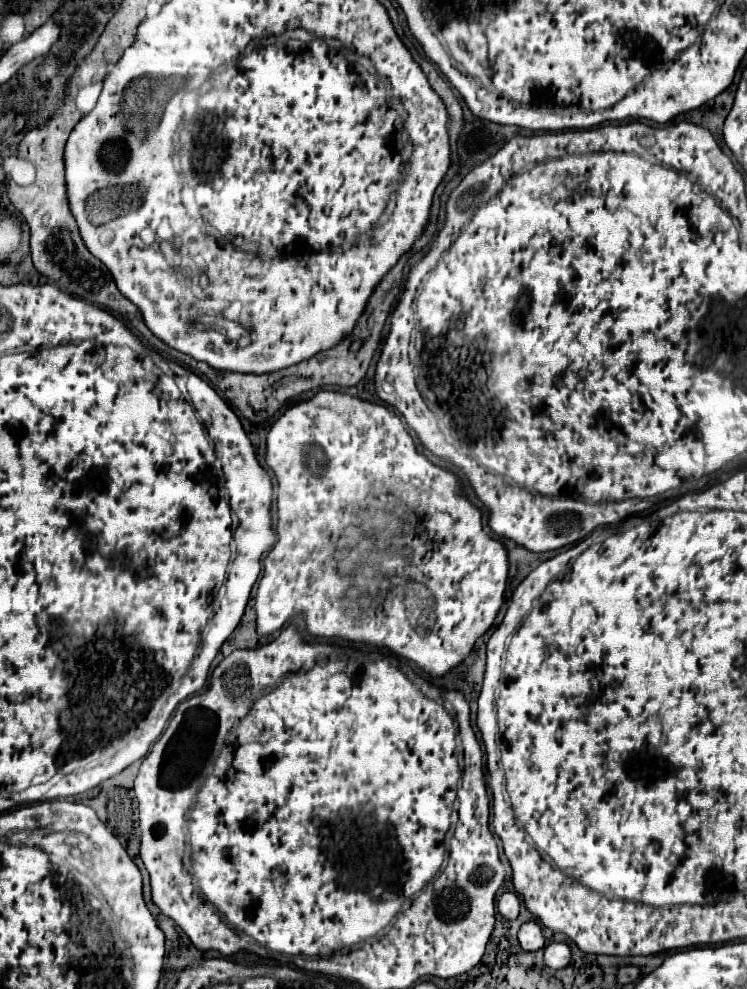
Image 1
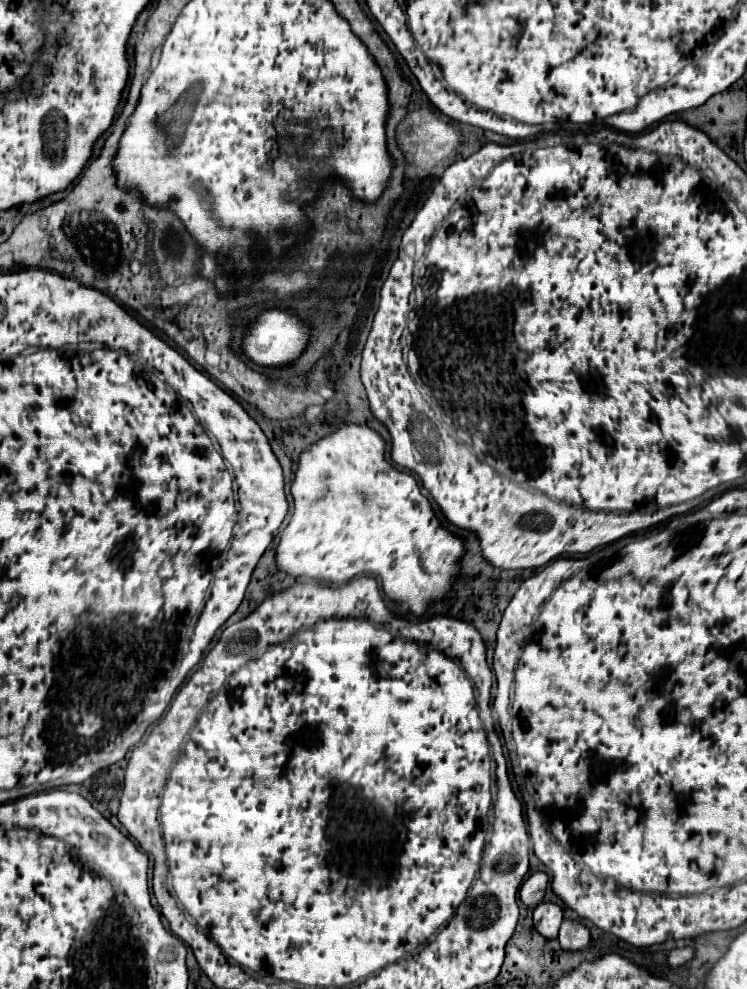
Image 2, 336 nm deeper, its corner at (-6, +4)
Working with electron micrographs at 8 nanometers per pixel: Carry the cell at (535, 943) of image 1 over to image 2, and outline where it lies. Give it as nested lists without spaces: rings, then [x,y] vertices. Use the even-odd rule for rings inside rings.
[[[540,902],[534,908],[534,928],[546,936],[546,938],[556,938],[558,928],[562,924],[562,908],[554,902]]]

